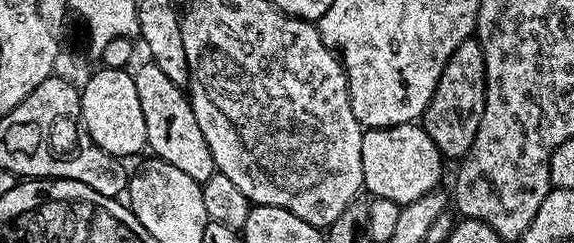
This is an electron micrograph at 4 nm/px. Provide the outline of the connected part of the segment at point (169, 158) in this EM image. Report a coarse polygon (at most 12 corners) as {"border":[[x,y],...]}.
{"border":[[133,73],[146,148],[189,179],[216,173],[184,86]]}

